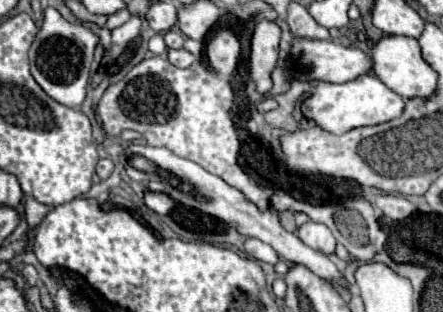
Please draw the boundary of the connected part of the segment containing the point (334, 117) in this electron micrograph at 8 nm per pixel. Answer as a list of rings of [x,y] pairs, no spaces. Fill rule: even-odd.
[[[362,75],[342,85],[318,83],[314,87],[314,93],[302,103],[304,117],[314,121],[320,129],[334,133],[334,135],[342,135],[354,127],[378,125],[378,123],[396,119],[402,115],[402,111],[404,111],[404,99],[396,95],[392,89],[388,89],[376,75],[372,77]]]

